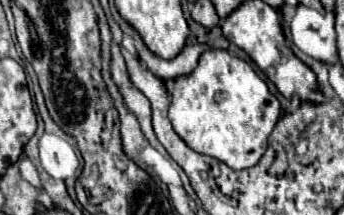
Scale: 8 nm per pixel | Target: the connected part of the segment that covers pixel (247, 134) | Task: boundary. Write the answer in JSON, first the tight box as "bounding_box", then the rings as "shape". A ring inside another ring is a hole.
{"bounding_box":[169,50,281,170],"shape":[[[205,50],[203,56],[199,58],[199,68],[195,68],[191,76],[179,76],[179,80],[175,80],[169,104],[169,120],[175,132],[193,150],[213,156],[235,170],[251,168],[261,160],[267,148],[267,138],[275,128],[279,116],[281,116],[279,100],[269,92],[267,84],[257,76],[251,64],[247,64],[237,56],[231,56],[227,50]]]}

